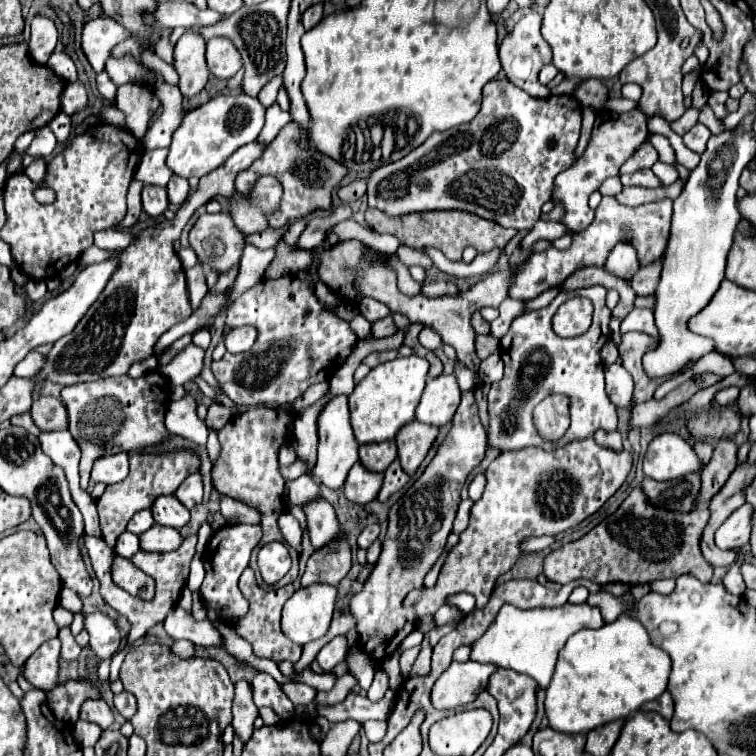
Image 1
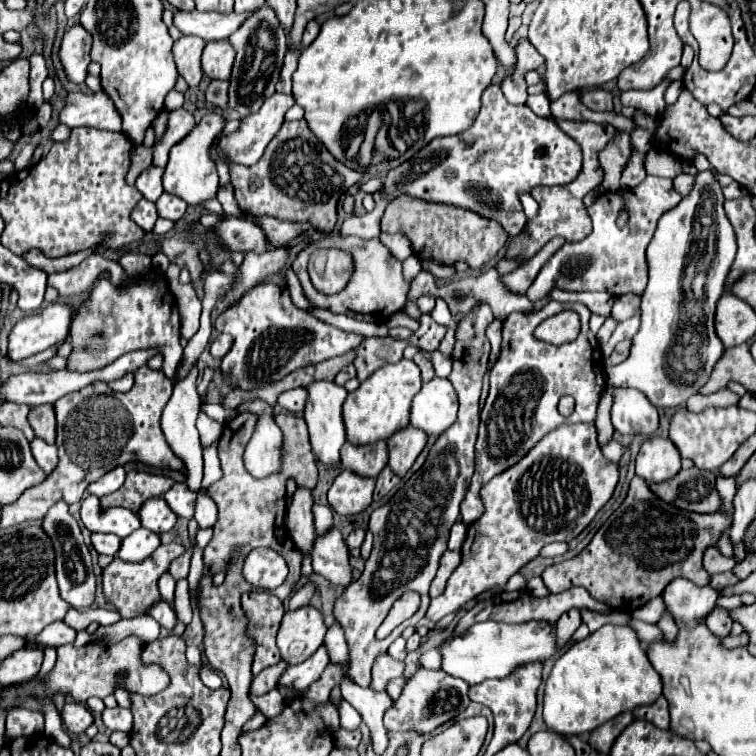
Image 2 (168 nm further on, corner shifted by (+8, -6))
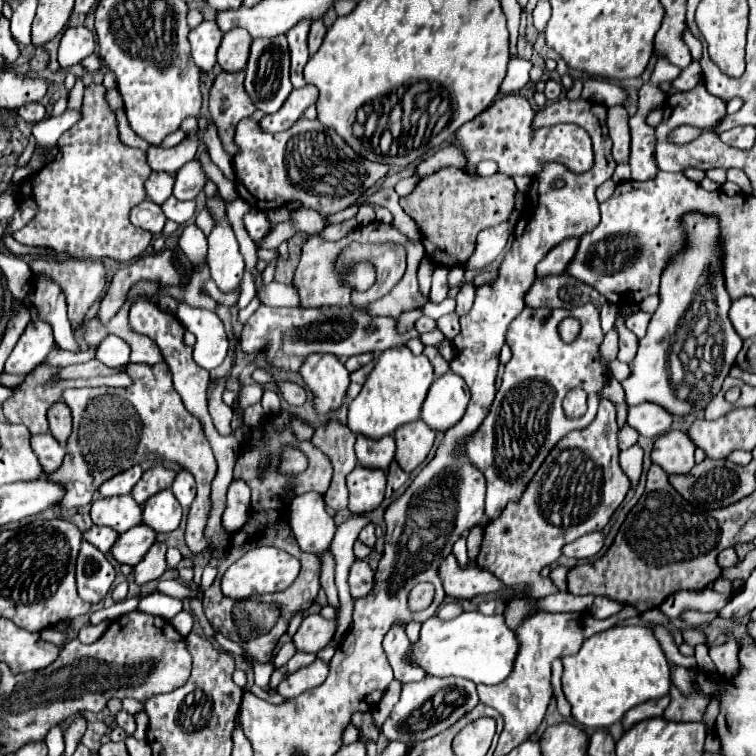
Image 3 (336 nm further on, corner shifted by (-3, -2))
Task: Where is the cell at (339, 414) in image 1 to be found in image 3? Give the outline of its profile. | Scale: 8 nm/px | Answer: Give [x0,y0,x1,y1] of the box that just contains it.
[299,354,349,412]

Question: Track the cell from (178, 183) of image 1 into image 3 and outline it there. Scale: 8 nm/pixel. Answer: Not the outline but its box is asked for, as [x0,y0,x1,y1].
[161,196,195,224]

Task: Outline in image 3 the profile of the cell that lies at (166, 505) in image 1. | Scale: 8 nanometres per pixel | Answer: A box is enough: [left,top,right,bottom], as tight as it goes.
[143,490,181,532]

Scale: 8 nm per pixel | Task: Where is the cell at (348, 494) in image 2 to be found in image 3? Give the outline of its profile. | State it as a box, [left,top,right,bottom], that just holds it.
[347,466,385,514]

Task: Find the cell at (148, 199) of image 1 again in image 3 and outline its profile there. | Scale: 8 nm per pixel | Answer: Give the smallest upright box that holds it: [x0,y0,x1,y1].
[131,200,167,234]

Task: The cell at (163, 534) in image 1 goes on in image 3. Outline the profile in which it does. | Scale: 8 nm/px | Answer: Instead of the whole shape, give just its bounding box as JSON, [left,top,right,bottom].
[111,524,155,566]

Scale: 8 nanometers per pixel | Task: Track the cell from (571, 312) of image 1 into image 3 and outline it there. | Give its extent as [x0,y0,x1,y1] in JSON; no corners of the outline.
[559,318,579,342]

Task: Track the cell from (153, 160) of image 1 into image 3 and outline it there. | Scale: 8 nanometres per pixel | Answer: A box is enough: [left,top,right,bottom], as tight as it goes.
[145,172,173,204]

